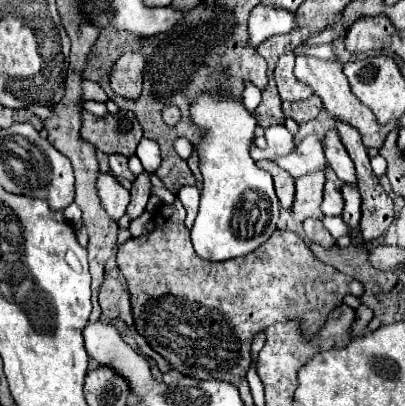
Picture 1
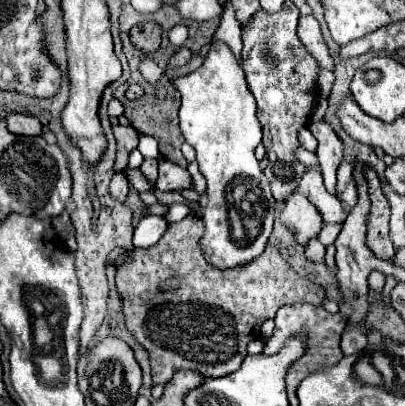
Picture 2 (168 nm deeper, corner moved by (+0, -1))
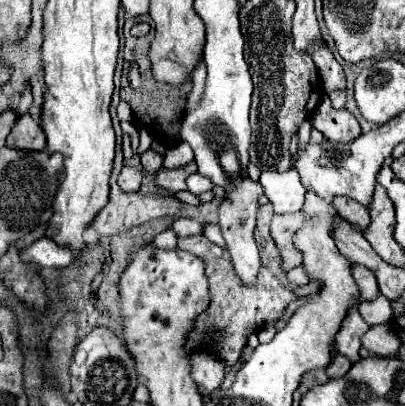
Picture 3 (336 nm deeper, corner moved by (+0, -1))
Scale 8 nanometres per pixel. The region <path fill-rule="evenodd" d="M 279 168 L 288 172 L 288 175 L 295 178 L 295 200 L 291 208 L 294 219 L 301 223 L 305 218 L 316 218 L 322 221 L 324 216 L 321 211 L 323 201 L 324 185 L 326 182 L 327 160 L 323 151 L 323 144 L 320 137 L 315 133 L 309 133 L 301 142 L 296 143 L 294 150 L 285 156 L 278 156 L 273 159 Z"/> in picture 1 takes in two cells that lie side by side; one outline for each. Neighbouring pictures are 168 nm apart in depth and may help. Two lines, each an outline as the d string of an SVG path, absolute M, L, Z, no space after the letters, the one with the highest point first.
M309 133L301 142L296 143L294 150L285 156L278 156L273 159L279 168L288 172L292 178L306 175L325 166L327 160L323 151L323 144L320 137L315 133Z
M326 168L316 169L295 179L295 200L291 208L294 219L301 223L305 218L316 218L322 221L321 211L324 185L326 182Z

